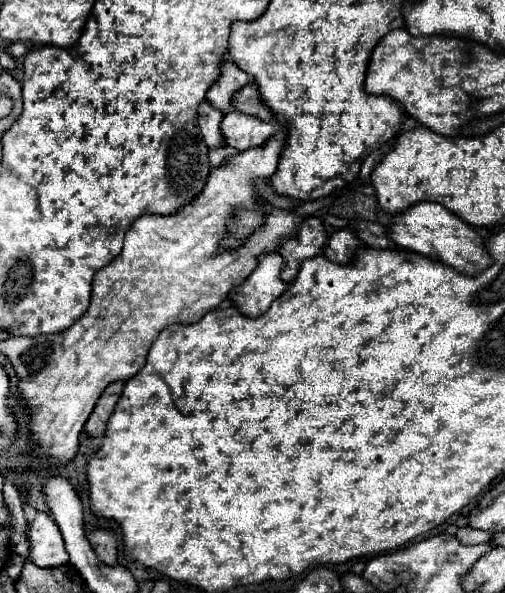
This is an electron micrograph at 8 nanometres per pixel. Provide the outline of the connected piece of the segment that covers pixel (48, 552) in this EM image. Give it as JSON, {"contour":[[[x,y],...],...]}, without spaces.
{"contour":[[[37,512],[37,516],[29,522],[29,556],[27,560],[39,568],[55,568],[69,564],[69,556],[61,538],[61,532],[55,520],[45,514]]]}

